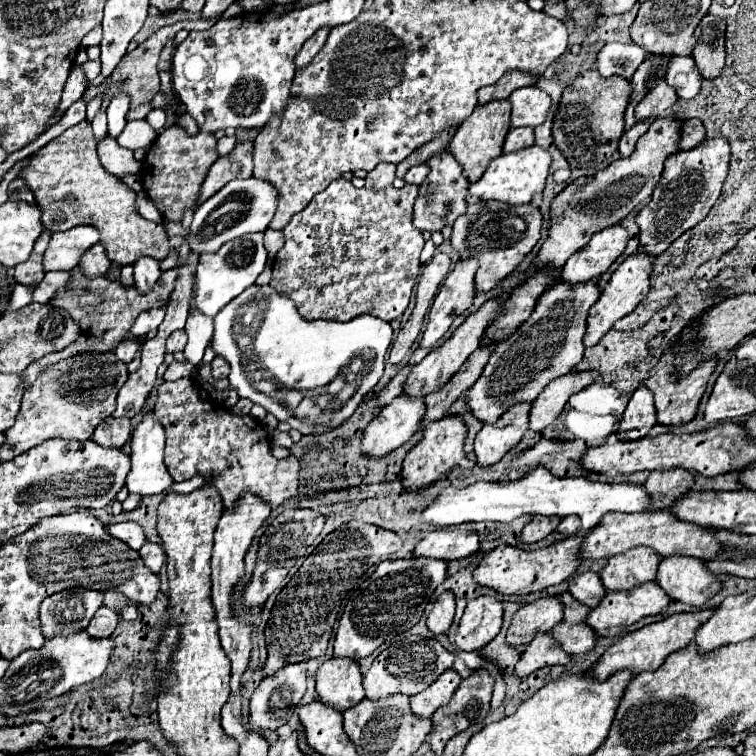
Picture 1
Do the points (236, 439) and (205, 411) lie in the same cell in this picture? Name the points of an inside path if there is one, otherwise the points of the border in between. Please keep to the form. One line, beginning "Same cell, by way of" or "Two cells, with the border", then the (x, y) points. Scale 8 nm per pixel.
Same cell, by way of (233, 431)

